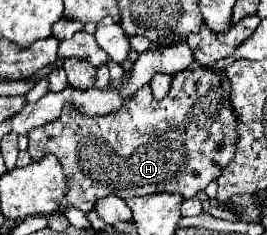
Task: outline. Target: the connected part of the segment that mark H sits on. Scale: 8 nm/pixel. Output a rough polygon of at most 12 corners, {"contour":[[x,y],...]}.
{"contour":[[193,62],[155,100],[71,104],[29,132],[63,208],[193,198],[237,152],[225,72]]}

